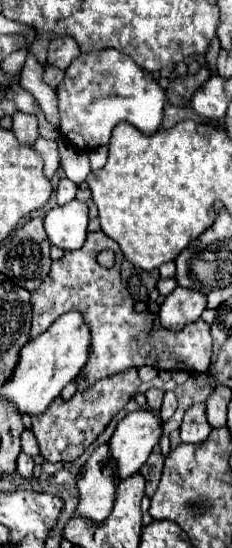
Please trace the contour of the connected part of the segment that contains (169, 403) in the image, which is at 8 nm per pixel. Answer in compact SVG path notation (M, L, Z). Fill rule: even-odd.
M167 390L167 392L165 392L165 398L163 398L163 404L161 404L161 410L159 410L161 420L167 422L167 420L173 416L175 408L177 408L177 396L175 396L173 390Z

